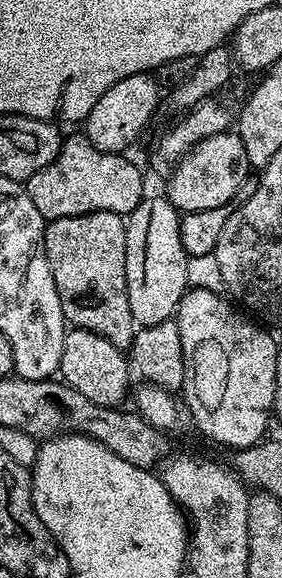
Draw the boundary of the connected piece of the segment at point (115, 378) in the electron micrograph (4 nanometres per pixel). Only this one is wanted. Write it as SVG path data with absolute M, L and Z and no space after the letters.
M73 329L63 341L63 361L61 362L60 378L68 386L73 387L87 401L95 401L100 407L120 408L129 391L129 375L131 363L122 348L111 345L107 337L99 337L90 331Z

